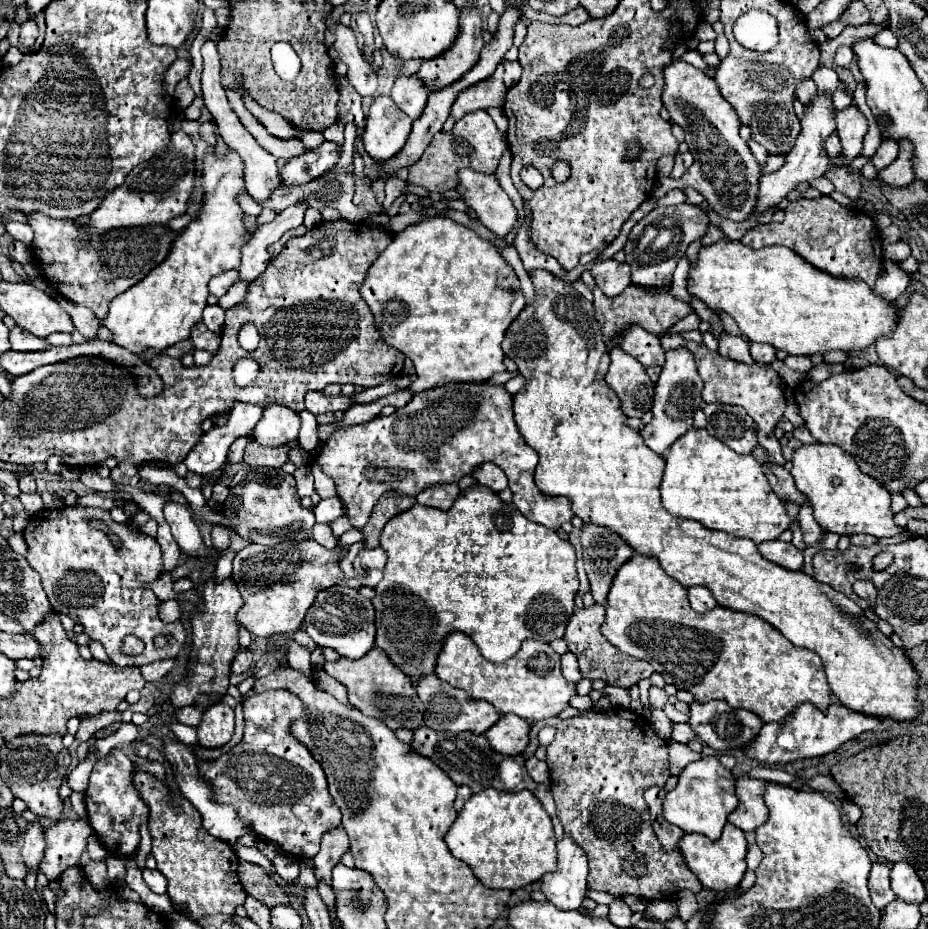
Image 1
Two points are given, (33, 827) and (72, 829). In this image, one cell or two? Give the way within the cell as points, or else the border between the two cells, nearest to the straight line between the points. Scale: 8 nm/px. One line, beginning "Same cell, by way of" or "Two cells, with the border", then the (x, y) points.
Two cells, with the border (38, 868), (40, 862), (42, 861), (44, 850), (46, 849), (44, 834), (45, 828)

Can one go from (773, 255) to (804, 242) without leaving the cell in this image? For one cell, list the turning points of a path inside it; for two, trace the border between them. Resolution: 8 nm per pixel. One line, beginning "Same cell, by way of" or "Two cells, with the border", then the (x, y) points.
Two cells, with the border (741, 241), (742, 244), (753, 249), (773, 245), (785, 246), (796, 252), (804, 260), (810, 262), (817, 269), (829, 272), (832, 276), (846, 278)

